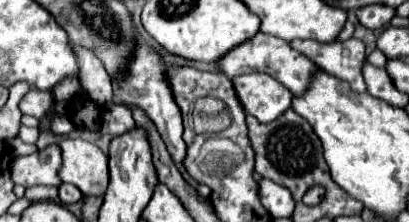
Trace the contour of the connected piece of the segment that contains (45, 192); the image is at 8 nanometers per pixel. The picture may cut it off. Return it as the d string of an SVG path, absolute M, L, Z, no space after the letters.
M33 186L25 190L25 198L29 202L39 202L39 200L57 200L57 188L55 186Z

